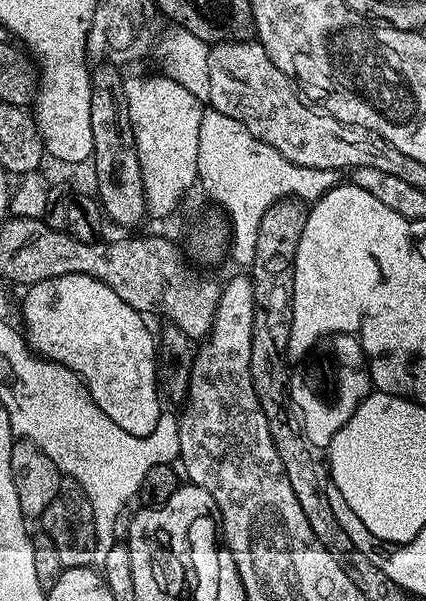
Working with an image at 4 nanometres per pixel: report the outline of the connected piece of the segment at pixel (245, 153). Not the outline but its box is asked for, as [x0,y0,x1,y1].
[198,123,330,265]

